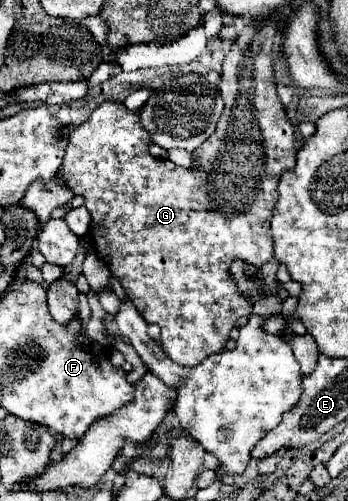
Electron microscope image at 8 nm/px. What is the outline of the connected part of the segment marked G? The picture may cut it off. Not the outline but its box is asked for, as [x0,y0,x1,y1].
[62,16,296,366]

